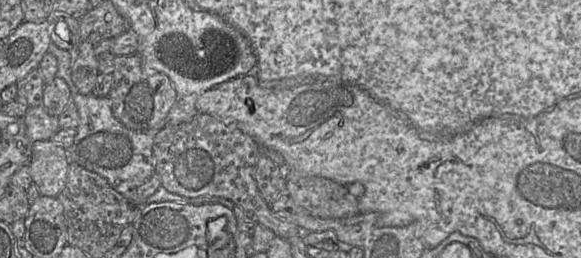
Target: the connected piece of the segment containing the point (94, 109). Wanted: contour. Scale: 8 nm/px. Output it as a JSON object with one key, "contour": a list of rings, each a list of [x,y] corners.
{"contour":[[[53,42],[49,46],[49,53],[53,54],[58,62],[58,77],[63,78],[70,87],[72,101],[76,104],[79,113],[79,124],[72,146],[67,148],[69,164],[74,162],[85,169],[99,174],[107,180],[110,186],[123,195],[130,203],[137,205],[137,189],[155,173],[155,159],[153,143],[158,131],[136,131],[123,125],[113,114],[109,97],[98,97],[93,94],[80,94],[72,81],[72,64],[74,52],[68,52],[56,46]]]}

